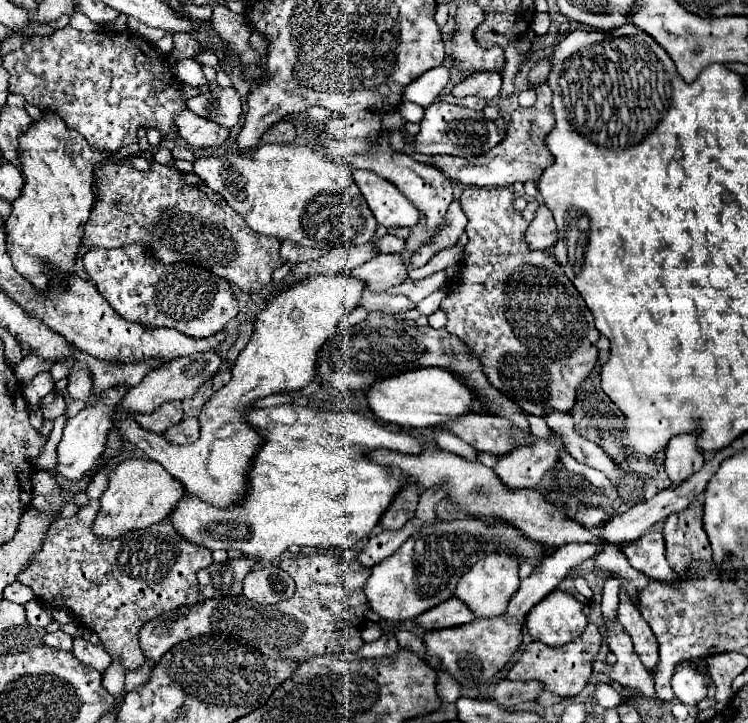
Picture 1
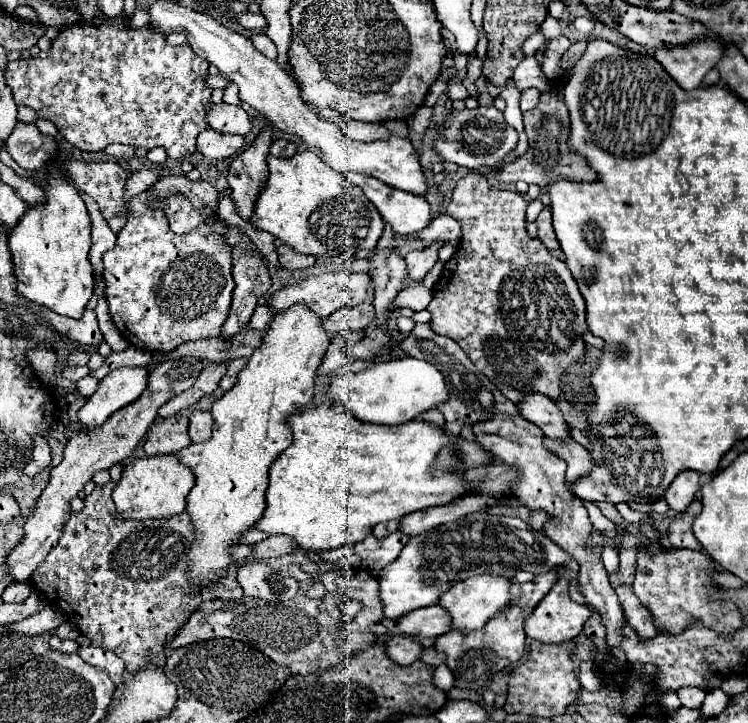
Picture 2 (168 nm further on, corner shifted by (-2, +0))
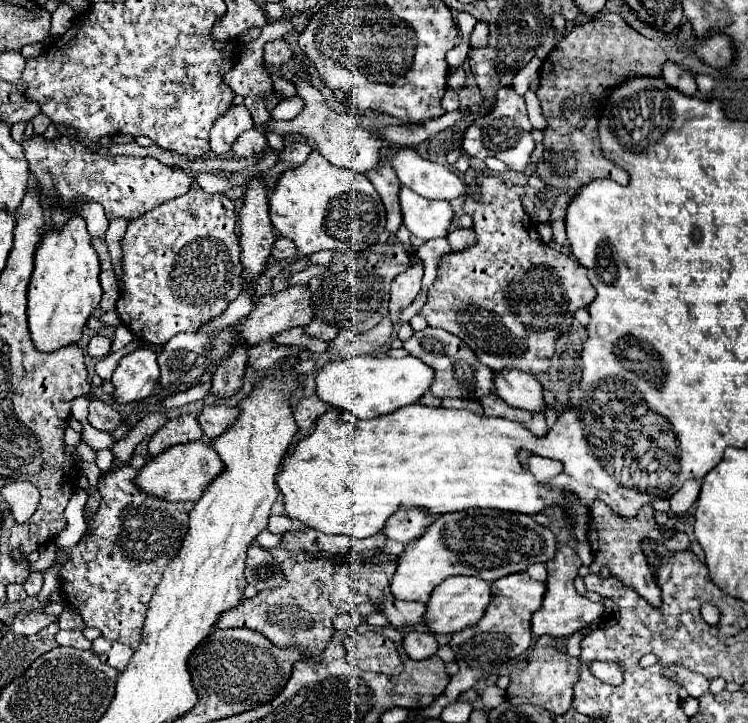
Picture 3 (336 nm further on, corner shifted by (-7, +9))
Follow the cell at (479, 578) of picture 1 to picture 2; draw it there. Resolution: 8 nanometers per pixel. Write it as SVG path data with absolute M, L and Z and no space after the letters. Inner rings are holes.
M475 576L451 586L451 590L447 590L443 598L439 598L439 606L445 608L447 614L451 616L455 630L479 630L493 614L507 606L509 586L511 582L499 576Z

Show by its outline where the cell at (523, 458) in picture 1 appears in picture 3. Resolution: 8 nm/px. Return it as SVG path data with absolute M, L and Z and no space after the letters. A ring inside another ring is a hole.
M408 507L408 509L400 509L396 515L392 515L386 525L384 525L384 533L388 539L392 541L400 541L400 543L408 543L416 537L420 537L428 525L432 525L436 521L438 515L432 515L426 509L416 509L416 507Z

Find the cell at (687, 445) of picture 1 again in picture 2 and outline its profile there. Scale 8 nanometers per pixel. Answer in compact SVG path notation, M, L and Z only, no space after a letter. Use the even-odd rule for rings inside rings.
M693 470L681 472L665 492L665 502L675 512L685 512L699 492L699 474Z

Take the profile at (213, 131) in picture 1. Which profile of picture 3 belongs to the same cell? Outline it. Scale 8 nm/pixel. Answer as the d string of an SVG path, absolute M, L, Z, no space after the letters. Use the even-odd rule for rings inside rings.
M248 129L244 131L234 143L232 143L232 153L234 155L240 155L240 157L250 157L258 151L262 151L266 147L266 137L258 131L258 129Z

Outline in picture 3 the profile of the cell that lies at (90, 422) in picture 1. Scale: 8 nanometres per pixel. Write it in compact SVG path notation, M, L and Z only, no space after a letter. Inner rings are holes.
M138 349L120 359L116 371L112 373L114 401L118 405L142 401L152 395L154 385L158 383L158 363L152 349Z

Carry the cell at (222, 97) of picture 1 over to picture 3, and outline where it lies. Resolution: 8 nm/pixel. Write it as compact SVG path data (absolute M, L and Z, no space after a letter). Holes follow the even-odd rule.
M232 105L226 113L222 113L212 129L210 129L210 149L218 155L228 153L232 147L232 141L236 141L236 137L246 131L252 129L254 121L250 111L244 105Z

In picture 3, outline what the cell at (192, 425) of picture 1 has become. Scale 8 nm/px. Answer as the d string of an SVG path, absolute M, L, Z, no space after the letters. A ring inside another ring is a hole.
M214 403L214 405L204 405L196 419L204 431L204 437L210 441L210 439L218 437L220 433L224 433L236 417L238 417L238 407Z

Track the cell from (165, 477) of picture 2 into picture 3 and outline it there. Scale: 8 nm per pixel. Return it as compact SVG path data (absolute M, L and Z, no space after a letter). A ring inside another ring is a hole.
M190 441L190 443L182 443L176 447L170 447L168 451L160 453L158 457L148 457L146 465L138 471L138 475L134 477L134 485L156 497L156 499L164 499L164 501L198 501L202 491L206 489L206 485L224 469L222 459L218 457L218 453L202 441Z

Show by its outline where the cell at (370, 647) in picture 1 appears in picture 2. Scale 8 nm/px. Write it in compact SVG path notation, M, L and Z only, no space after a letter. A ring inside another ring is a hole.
M389 636L387 640L389 658L401 666L407 666L419 660L421 652L423 652L423 646L411 636Z

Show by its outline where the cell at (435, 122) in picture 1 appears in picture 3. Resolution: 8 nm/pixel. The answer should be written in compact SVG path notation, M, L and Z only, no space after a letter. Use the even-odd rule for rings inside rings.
M502 87L498 91L498 101L494 103L494 109L486 115L480 115L474 119L474 123L466 129L464 139L462 139L462 149L470 157L486 159L486 157L496 157L508 165L508 169L514 171L526 171L530 167L530 153L534 151L534 141L530 137L530 121L526 115L526 105L524 97L518 97L512 87Z

